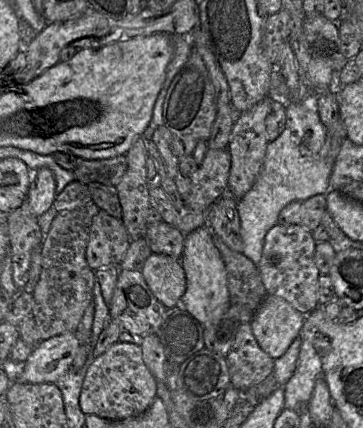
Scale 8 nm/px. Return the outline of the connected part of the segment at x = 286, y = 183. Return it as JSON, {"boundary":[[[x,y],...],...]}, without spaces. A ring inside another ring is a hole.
{"boundary":[[[317,96],[286,103],[286,124],[282,134],[269,142],[260,175],[252,189],[237,201],[243,241],[242,253],[259,265],[265,236],[278,224],[280,211],[290,202],[304,201],[316,194],[326,195],[331,189],[329,177],[335,159],[327,156],[327,129],[317,111]]]}

